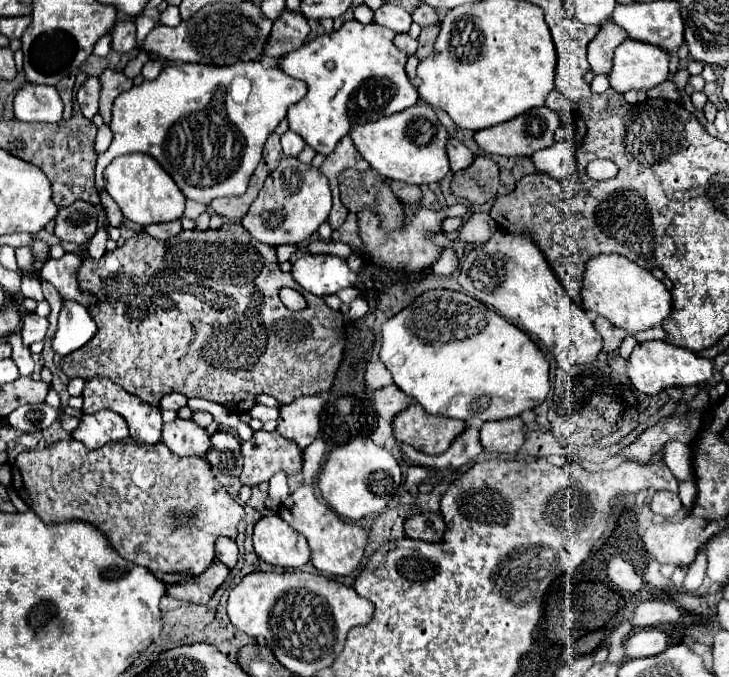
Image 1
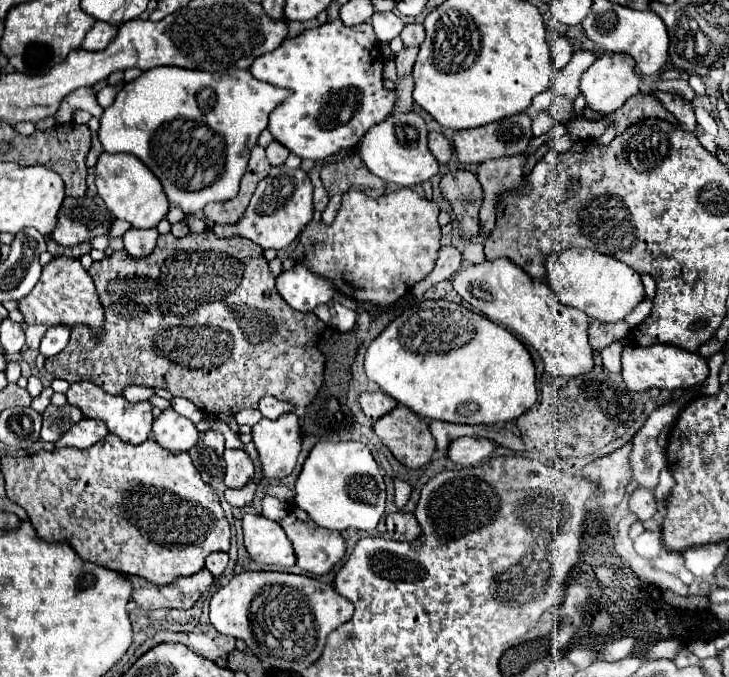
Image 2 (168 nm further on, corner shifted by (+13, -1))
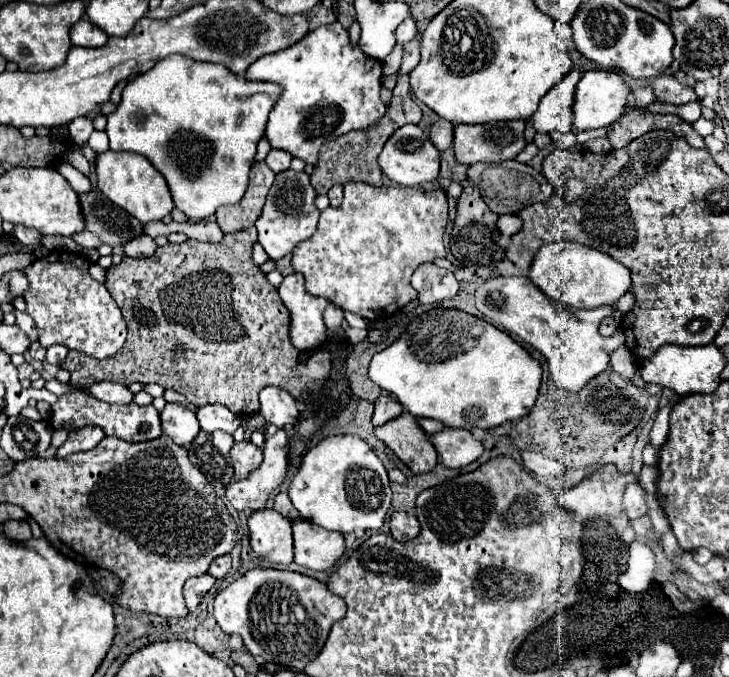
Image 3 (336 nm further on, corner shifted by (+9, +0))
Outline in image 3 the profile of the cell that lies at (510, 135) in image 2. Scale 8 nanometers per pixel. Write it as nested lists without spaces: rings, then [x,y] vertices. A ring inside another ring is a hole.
[[[525,121],[455,125],[455,159],[465,165],[499,163],[513,159],[525,147]]]

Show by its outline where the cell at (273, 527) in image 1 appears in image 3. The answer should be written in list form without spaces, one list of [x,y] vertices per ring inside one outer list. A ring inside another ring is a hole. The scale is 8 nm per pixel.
[[[263,509],[251,513],[249,531],[251,547],[259,557],[283,565],[293,561],[291,523],[279,511]]]

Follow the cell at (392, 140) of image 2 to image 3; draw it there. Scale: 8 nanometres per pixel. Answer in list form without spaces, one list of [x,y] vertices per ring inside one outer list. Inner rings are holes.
[[[403,125],[385,143],[379,155],[379,165],[391,181],[405,187],[415,187],[415,185],[421,185],[439,177],[439,151],[417,125]]]

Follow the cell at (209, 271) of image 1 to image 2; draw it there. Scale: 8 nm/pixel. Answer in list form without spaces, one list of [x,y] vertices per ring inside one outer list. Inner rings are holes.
[[[211,228],[201,232],[201,234],[191,232],[183,238],[177,238],[169,232],[169,234],[163,234],[157,240],[157,246],[155,246],[153,254],[149,254],[149,256],[133,258],[125,250],[115,250],[111,256],[107,256],[99,262],[93,262],[87,272],[95,282],[101,306],[105,310],[105,322],[103,322],[103,328],[99,332],[91,330],[85,324],[73,328],[71,340],[63,348],[63,352],[59,352],[57,356],[47,358],[47,362],[45,362],[45,370],[49,374],[53,374],[55,378],[63,378],[69,384],[73,384],[77,380],[89,380],[89,382],[95,382],[97,386],[101,386],[103,390],[107,390],[109,394],[121,394],[131,384],[149,386],[149,388],[165,388],[173,396],[187,398],[201,412],[213,414],[213,416],[233,416],[243,408],[257,408],[257,404],[263,396],[273,396],[273,398],[277,398],[281,402],[289,402],[293,406],[307,406],[317,396],[317,392],[321,388],[321,382],[323,382],[323,366],[325,366],[325,356],[317,348],[317,342],[321,340],[321,336],[325,332],[325,322],[319,320],[313,312],[293,310],[291,306],[287,306],[287,302],[283,302],[283,298],[279,296],[279,292],[275,288],[275,276],[271,274],[271,270],[267,266],[267,260],[263,256],[263,248],[257,246],[255,242],[249,242],[247,238],[239,238],[239,236],[219,238],[211,232]],[[167,330],[173,330],[173,334],[163,334]],[[159,340],[165,340],[163,342],[165,350],[159,348]]]

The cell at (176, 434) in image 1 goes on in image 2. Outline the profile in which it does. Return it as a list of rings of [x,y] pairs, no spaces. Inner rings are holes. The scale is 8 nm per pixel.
[[[169,408],[153,422],[153,440],[169,452],[187,452],[197,444],[199,430],[191,420]]]

